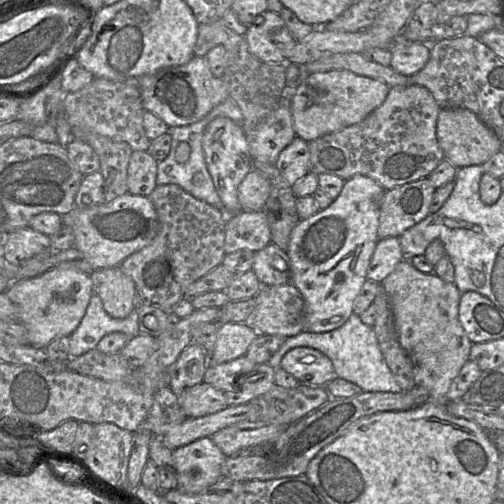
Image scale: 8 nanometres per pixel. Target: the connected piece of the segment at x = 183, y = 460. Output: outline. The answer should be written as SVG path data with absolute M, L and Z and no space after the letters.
M203 437L173 450L176 489L188 494L203 492L222 478L226 458L211 437Z

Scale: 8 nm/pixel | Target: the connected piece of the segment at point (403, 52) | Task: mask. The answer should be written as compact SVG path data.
M397 41L391 46L390 67L397 73L410 77L421 71L430 58L430 44Z

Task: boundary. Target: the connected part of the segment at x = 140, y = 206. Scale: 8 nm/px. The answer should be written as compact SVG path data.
M126 193L109 203L90 208L74 208L64 218L64 226L72 229L74 247L80 250L94 270L119 266L127 257L152 242L159 229L156 209L149 197Z

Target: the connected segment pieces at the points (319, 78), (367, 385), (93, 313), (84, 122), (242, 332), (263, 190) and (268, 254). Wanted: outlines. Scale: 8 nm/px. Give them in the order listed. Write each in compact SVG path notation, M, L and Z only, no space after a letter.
M348 70L311 73L290 96L296 136L309 142L363 121L386 99L390 87L382 81Z
M351 314L339 328L323 333L303 331L287 337L280 349L271 357L269 365L280 368L287 352L296 347L310 347L325 354L333 363L336 377L359 386L363 392L403 393L387 366L372 327L365 325L359 315Z
M93 294L83 319L69 336L70 357L78 357L95 349L103 337L117 331L130 338L140 334L138 310L134 309L124 319L112 318L105 311L101 298Z
M136 77L124 81L94 78L83 89L65 94L63 102L63 114L71 127L86 127L115 141L126 142L133 151L148 151L151 143L144 129L144 113L140 83Z
M220 323L214 349L208 354L208 365L218 365L244 356L259 335L262 334L249 323Z
M257 170L246 175L238 187L241 211L260 211L270 195L271 185L266 176Z
M270 243L255 252L252 271L263 286L277 286L290 282L291 264L286 251Z

